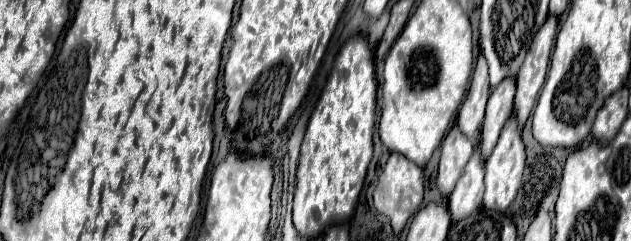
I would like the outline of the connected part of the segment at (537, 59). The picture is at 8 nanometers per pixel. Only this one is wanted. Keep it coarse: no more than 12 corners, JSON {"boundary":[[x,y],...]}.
{"boundary":[[557,18],[535,34],[519,70],[515,116],[525,126],[543,88]]}

